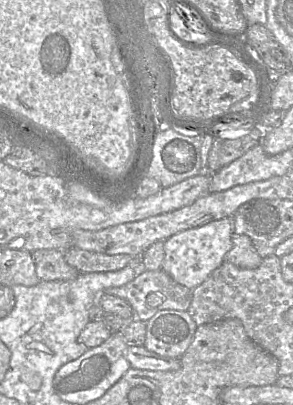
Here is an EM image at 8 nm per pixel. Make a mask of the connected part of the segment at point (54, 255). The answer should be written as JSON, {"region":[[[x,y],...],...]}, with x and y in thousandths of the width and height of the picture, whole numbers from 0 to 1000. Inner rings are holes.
{"region":[[[133,615],[109,622],[109,635],[140,694],[242,691],[270,679],[270,669],[222,644],[215,617]]]}

